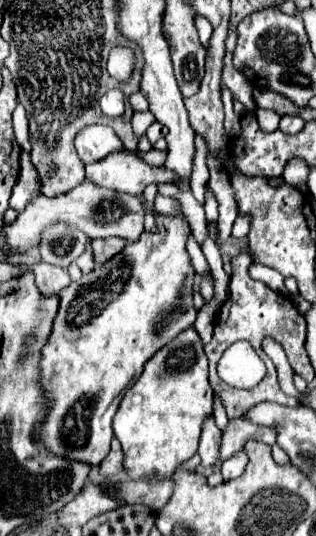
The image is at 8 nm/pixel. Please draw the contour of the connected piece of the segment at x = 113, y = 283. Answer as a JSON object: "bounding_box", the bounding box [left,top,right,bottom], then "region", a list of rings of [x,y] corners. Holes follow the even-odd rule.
{"bounding_box":[34,214,196,466],"region":[[[160,214],[156,216],[158,232],[144,232],[140,240],[130,242],[118,256],[108,260],[104,266],[96,266],[88,276],[72,282],[60,294],[60,308],[52,324],[52,334],[44,348],[56,348],[52,356],[42,356],[40,384],[44,394],[52,400],[52,408],[44,422],[34,430],[34,440],[48,452],[90,466],[98,466],[110,452],[112,440],[112,418],[118,410],[118,400],[126,388],[142,374],[144,364],[176,334],[192,328],[196,320],[196,308],[192,302],[194,268],[186,252],[186,238],[190,226],[184,218]],[[98,292],[118,292],[114,298],[104,300],[106,304],[98,310]]]}

